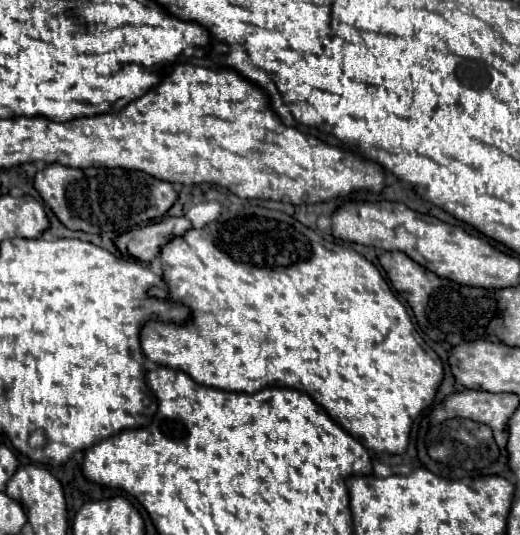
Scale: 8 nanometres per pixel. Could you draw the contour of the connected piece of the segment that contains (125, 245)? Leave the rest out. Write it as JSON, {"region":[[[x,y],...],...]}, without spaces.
{"region":[[[164,218],[162,222],[154,222],[146,226],[146,230],[142,228],[142,230],[120,234],[116,238],[116,246],[126,258],[152,262],[160,254],[160,248],[166,242],[184,236],[190,228],[192,222],[188,218]]]}

